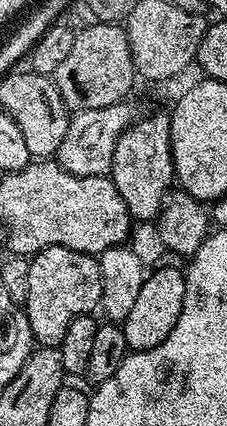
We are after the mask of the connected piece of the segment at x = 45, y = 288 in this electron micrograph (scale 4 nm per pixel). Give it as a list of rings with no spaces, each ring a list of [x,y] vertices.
[[[46,247],[30,256],[29,265],[29,297],[25,304],[32,340],[41,347],[59,347],[65,341],[65,333],[69,325],[82,315],[92,314],[99,307],[101,297],[101,269],[96,256],[86,255],[64,247]]]

